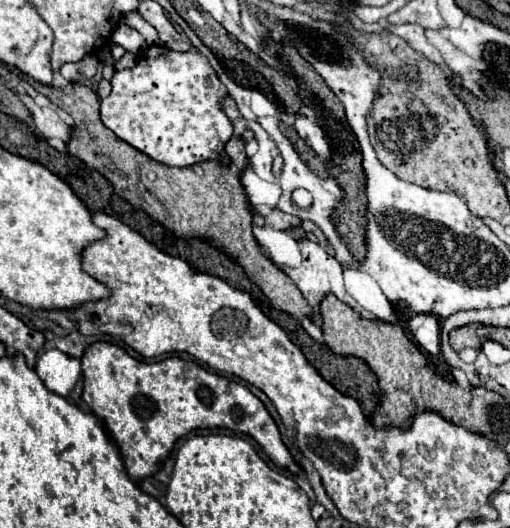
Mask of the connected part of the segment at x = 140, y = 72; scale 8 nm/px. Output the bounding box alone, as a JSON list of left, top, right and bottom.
[101,45,233,167]

